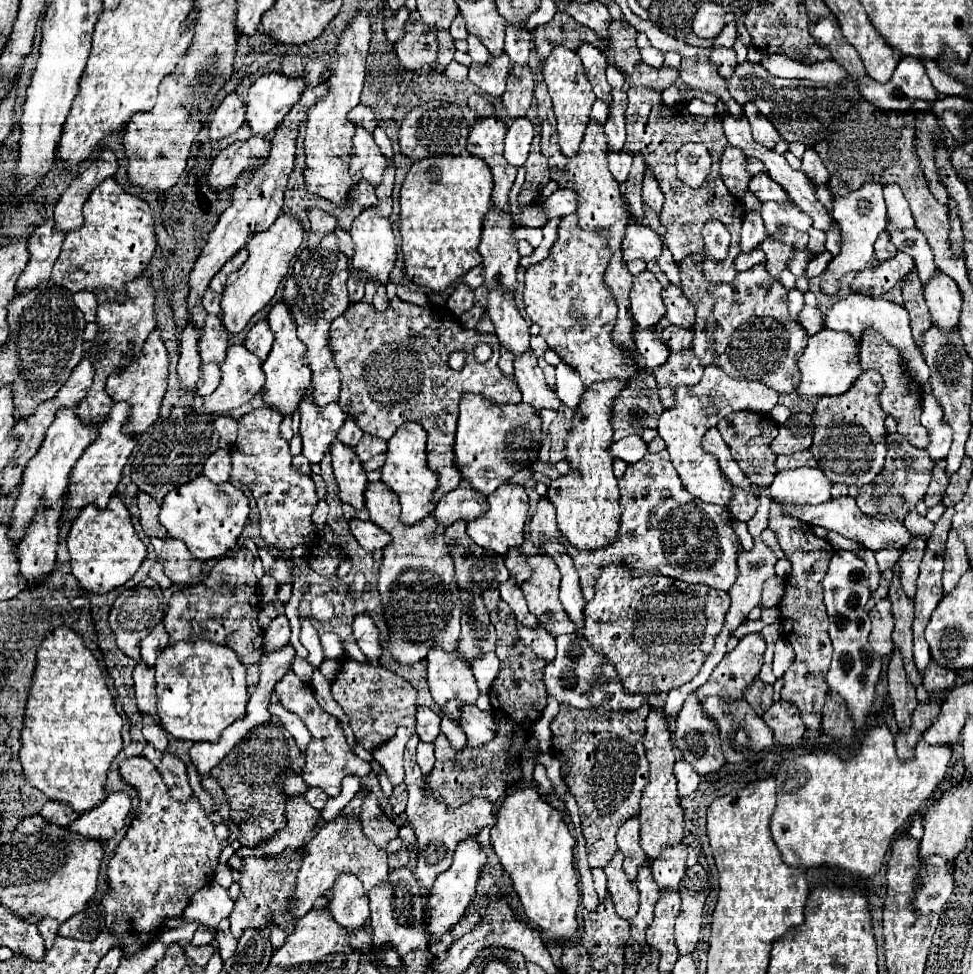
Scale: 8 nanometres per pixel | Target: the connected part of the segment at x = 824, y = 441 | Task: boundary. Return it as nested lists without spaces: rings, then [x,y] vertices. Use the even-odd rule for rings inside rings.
[[[866,371],[850,391],[838,397],[820,397],[814,405],[814,441],[810,451],[818,461],[818,467],[832,483],[846,483],[862,487],[870,483],[884,467],[886,457],[886,413],[878,405],[878,393],[882,391],[882,375],[878,371]]]

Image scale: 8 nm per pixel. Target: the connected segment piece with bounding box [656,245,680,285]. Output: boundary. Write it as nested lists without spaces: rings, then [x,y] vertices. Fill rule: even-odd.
[[[664,245],[662,247],[662,255],[658,257],[658,267],[666,273],[666,277],[674,283],[674,285],[680,285],[680,269],[678,269],[678,263],[672,259],[672,253],[670,249]]]

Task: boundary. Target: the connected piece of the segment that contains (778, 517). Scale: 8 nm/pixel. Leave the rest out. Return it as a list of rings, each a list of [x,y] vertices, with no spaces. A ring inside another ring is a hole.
[[[774,503],[770,509],[770,529],[778,533],[780,547],[792,565],[792,571],[784,581],[782,601],[778,605],[784,637],[790,641],[790,645],[796,651],[794,663],[784,673],[782,699],[794,703],[800,709],[802,721],[808,729],[818,729],[824,707],[824,695],[828,689],[826,673],[830,669],[830,659],[832,659],[832,643],[828,637],[828,615],[822,601],[822,579],[826,575],[826,567],[830,557],[834,555],[834,549],[826,539],[816,537],[808,525],[802,525],[798,519],[786,517],[782,509]]]

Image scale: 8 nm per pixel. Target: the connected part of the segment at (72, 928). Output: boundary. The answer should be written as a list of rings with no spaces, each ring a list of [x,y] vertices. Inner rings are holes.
[[[90,903],[84,911],[70,917],[66,923],[60,925],[60,937],[72,937],[78,941],[94,941],[98,933],[106,927],[104,921],[104,905],[102,903]]]

